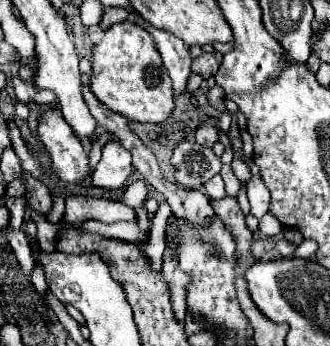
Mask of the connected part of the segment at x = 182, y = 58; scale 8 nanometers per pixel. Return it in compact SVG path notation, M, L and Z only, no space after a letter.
M133 18L133 20L135 24L141 24L143 28L147 28L147 32L155 38L157 48L173 80L173 90L177 94L183 94L187 90L187 80L191 76L191 62L193 62L189 56L189 48L185 48L185 44L179 42L173 34L167 34L163 30L151 30L151 26L141 22L143 18Z

